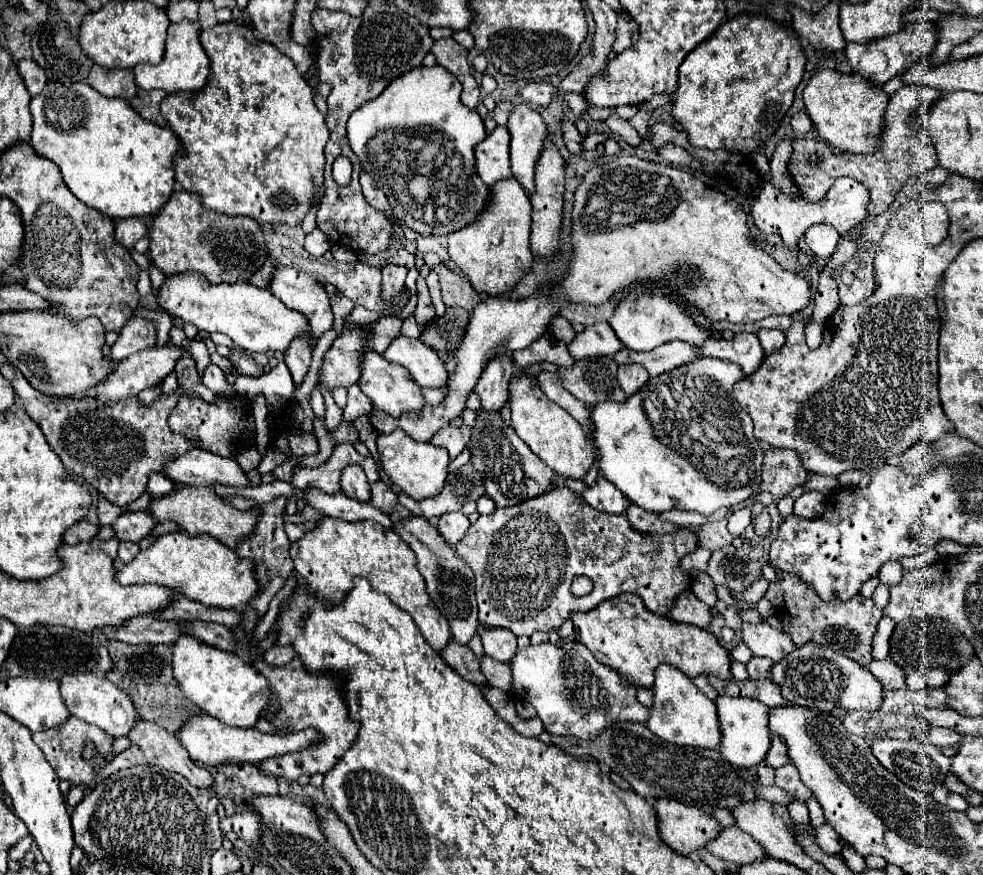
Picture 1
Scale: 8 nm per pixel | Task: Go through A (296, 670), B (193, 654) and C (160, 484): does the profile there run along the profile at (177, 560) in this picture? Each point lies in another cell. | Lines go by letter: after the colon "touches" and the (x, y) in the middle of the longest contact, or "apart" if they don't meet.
A: apart
B: apart
C: apart

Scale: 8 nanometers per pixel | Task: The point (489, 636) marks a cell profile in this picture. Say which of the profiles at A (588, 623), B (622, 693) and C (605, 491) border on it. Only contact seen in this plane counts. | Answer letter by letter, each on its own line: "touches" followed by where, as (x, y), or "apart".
A: apart
B: touches (514, 656)
C: apart

